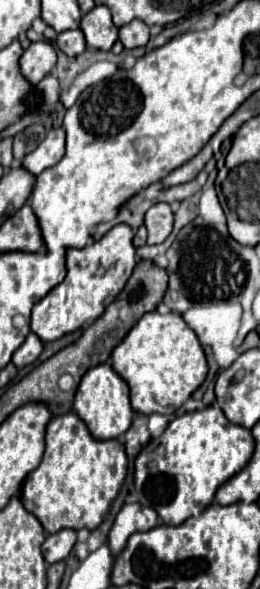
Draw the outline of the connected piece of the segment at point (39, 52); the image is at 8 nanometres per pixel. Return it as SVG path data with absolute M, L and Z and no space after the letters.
M36 41L20 57L20 73L30 85L38 85L56 65L56 51L50 43Z

